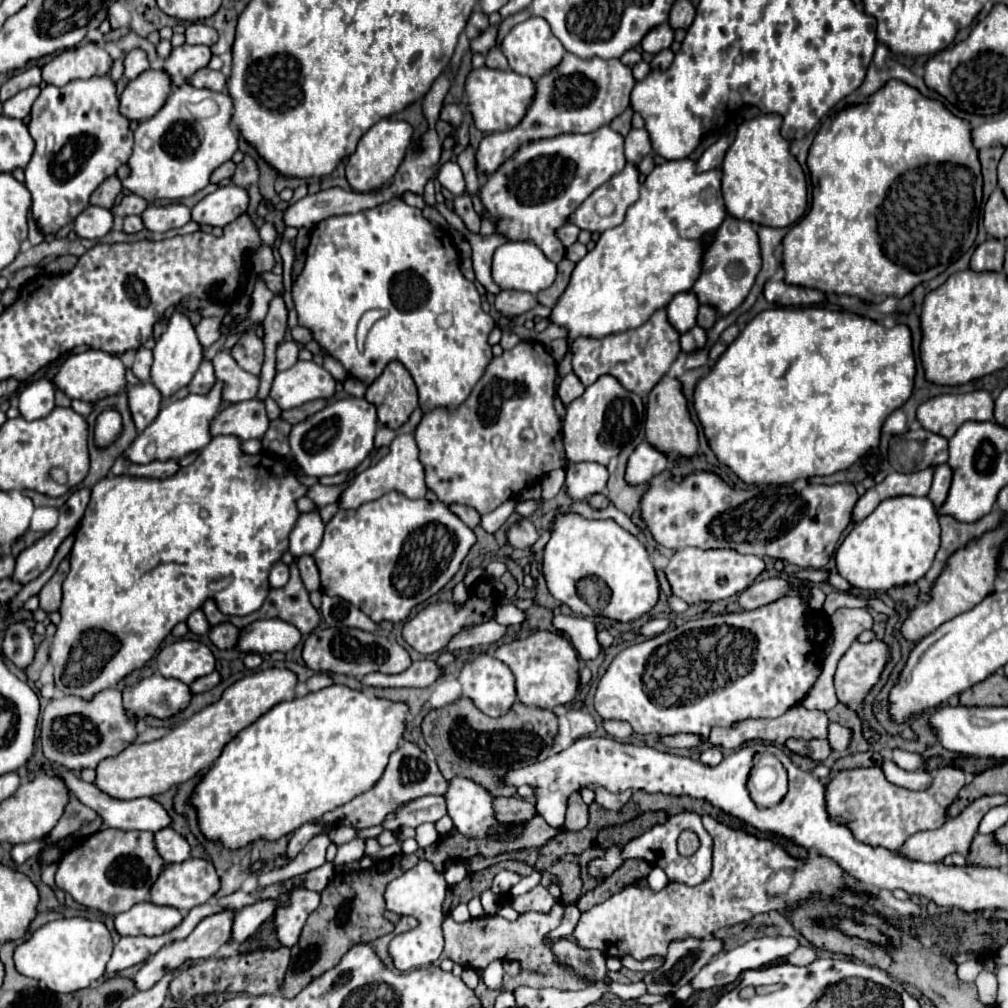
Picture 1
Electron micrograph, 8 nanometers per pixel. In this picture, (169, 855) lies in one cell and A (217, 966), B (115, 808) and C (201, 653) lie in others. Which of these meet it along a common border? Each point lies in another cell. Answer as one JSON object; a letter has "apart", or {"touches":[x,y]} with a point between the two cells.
{"A":"apart","B":{"touches":[162,829]},"C":"apart"}

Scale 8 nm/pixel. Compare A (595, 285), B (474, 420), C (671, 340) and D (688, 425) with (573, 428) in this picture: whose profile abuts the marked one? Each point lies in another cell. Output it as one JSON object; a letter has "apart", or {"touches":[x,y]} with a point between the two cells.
{"A":"apart","B":{"touches":[563,444]},"C":{"touches":[618,383]},"D":{"touches":[645,419]}}

